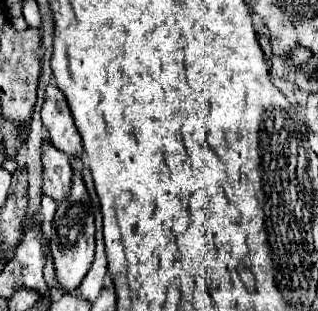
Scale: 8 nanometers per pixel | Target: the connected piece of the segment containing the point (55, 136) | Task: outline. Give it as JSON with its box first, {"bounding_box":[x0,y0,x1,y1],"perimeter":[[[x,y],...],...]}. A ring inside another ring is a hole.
{"bounding_box":[41,84,83,156],"perimeter":[[[49,84],[45,88],[45,102],[41,108],[41,120],[49,132],[51,144],[57,150],[65,152],[67,156],[81,156],[83,154],[81,136],[79,136],[77,126],[73,122],[67,100],[65,100],[63,92],[53,84]]]}

